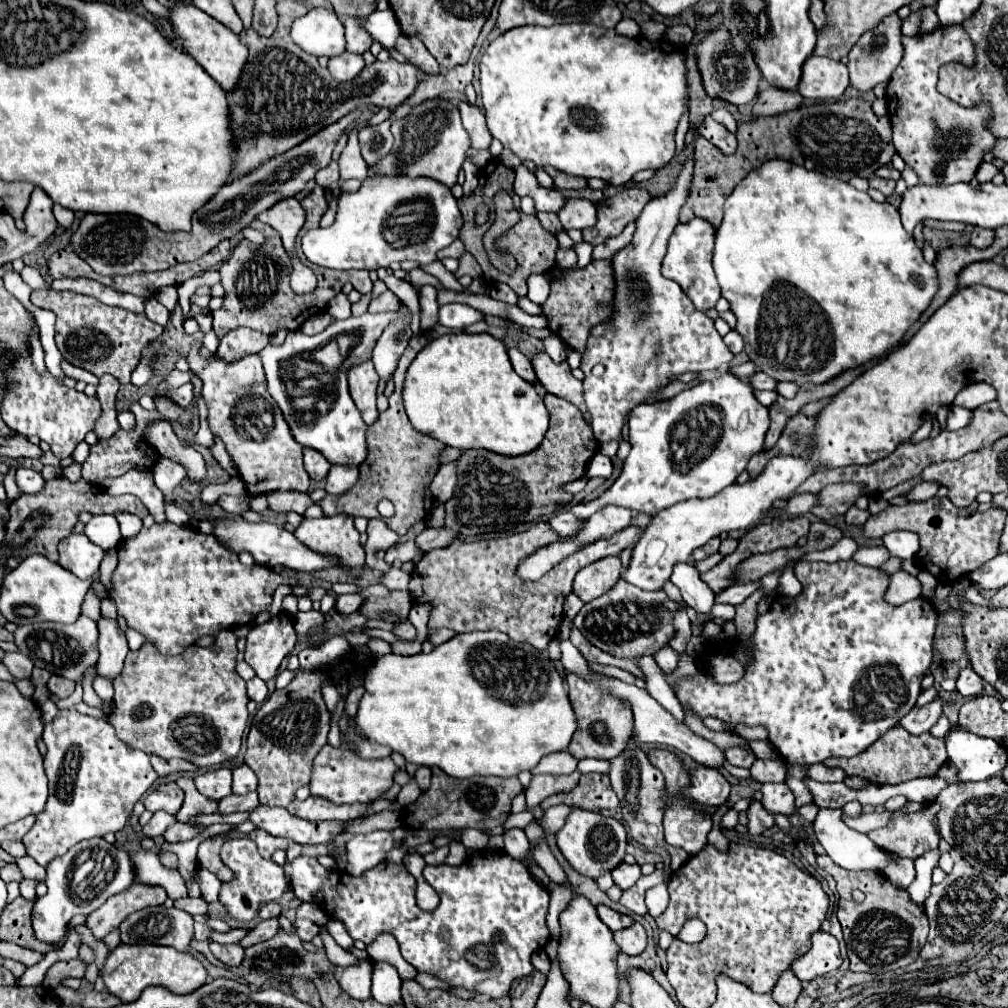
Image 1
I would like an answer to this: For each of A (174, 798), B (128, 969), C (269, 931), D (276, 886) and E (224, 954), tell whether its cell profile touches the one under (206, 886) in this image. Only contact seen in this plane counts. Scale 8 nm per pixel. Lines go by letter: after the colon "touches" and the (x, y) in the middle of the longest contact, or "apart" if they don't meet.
A: apart
B: apart
C: apart
D: touches (219, 893)
E: apart

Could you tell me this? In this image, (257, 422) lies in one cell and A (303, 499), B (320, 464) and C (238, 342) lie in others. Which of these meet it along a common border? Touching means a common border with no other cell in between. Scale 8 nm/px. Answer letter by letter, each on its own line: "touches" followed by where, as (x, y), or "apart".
A: touches (285, 489)
B: touches (303, 462)
C: touches (238, 359)

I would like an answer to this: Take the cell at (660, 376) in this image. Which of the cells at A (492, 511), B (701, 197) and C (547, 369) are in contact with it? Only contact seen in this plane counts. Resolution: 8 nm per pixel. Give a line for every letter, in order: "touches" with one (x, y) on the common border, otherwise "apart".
A: touches (592, 432)
B: touches (690, 185)
C: touches (581, 397)

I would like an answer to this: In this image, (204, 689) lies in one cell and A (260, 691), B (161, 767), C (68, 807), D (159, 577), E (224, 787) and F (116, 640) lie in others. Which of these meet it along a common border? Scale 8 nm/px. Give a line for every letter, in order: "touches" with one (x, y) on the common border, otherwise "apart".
A: touches (246, 691)
B: touches (175, 757)
C: touches (123, 740)
D: touches (167, 655)
E: touches (211, 768)
F: touches (122, 667)

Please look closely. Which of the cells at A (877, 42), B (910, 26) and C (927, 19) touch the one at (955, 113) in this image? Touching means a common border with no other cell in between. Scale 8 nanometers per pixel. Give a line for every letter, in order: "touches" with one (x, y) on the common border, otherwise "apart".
A: touches (900, 59)
B: touches (910, 36)
C: touches (929, 32)

